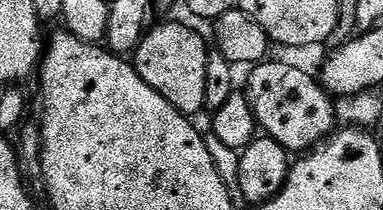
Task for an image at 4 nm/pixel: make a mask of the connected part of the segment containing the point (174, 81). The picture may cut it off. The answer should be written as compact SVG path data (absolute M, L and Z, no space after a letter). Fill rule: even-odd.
M159 24L144 35L139 47L133 53L133 63L137 74L165 102L190 118L204 109L205 66L209 55L209 44L203 41L199 32L194 32L187 24Z

